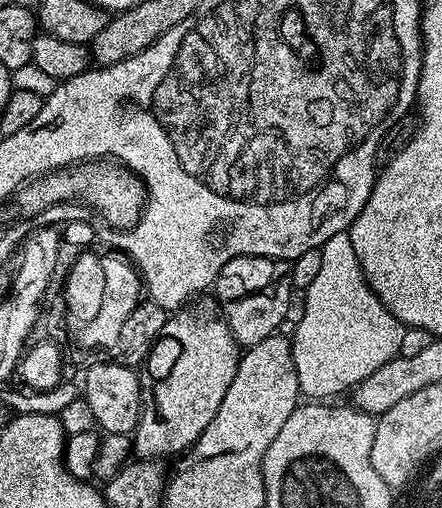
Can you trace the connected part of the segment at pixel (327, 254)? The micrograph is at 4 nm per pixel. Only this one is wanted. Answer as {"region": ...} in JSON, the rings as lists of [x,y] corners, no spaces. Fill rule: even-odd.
{"region":[[[339,233],[334,235],[326,244],[320,246],[320,262],[318,263],[318,275],[314,275],[314,283],[310,283],[310,287],[303,294],[304,297],[304,314],[300,317],[300,322],[296,325],[296,334],[291,334],[292,354],[294,355],[294,371],[298,371],[298,387],[301,394],[308,399],[336,399],[339,393],[355,390],[357,385],[362,383],[362,379],[366,379],[366,375],[374,375],[374,371],[378,371],[378,367],[382,367],[382,363],[390,363],[395,357],[400,356],[400,348],[402,347],[402,335],[406,326],[391,313],[383,303],[378,299],[378,295],[368,285],[368,280],[364,278],[364,272],[360,266],[358,255],[354,251],[352,241],[348,238],[347,233]]]}

